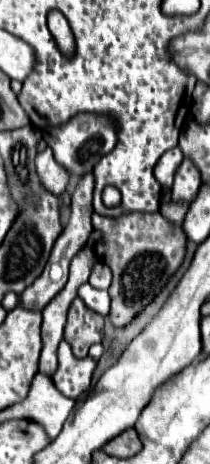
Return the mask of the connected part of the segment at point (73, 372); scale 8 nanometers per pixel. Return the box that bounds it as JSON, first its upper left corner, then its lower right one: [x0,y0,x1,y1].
[52,342,96,398]

